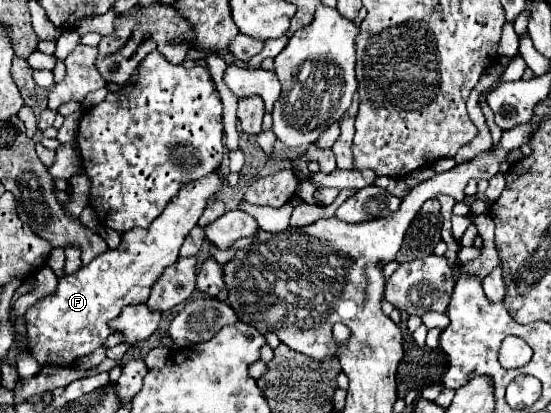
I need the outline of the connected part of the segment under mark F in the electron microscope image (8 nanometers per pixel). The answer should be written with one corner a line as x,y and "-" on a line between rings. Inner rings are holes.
218,169
198,181
190,181
190,185
184,185
180,193
174,195
174,201
166,205
164,213
156,217
150,227
134,227
126,231
118,249
102,253
86,267
80,267
76,273
60,279
58,289
38,301
38,305
24,315
30,341
28,353
38,357
40,363
70,367
74,359
84,357
100,347
102,341
112,335
108,321
116,319
126,305
148,301
154,281
158,281
168,265
176,263
186,235
198,225
206,203
218,193
222,183
224,179
220,177

